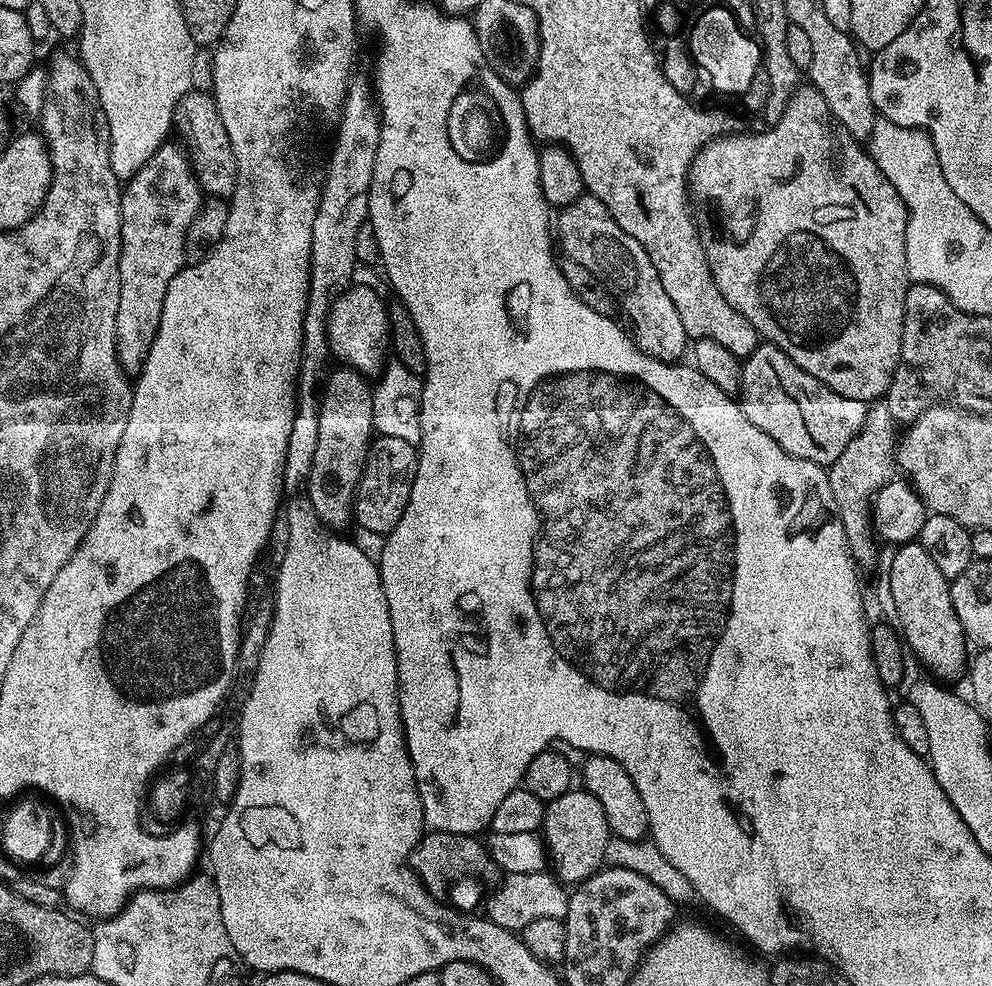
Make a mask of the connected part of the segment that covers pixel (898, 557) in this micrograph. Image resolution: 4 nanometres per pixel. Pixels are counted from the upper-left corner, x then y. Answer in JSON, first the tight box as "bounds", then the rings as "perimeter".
{"bounds":[888,542,970,682],"perimeter":[[[919,542],[899,545],[893,552],[896,553],[888,568],[888,592],[892,595],[895,623],[905,645],[911,655],[913,652],[933,672],[929,672],[933,677],[944,682],[952,682],[948,680],[956,680],[960,675],[963,677],[970,660],[970,644],[954,610],[951,583]]]}

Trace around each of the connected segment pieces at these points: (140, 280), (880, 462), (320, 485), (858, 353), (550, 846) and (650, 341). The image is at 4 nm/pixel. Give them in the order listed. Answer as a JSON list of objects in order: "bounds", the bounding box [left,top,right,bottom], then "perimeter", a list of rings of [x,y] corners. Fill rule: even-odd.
[{"bounds":[116,142,202,378],"perimeter":[[[165,142],[150,154],[150,158],[136,174],[123,185],[120,194],[122,226],[120,227],[120,289],[118,290],[118,314],[116,315],[116,357],[122,370],[130,378],[140,375],[150,346],[158,334],[158,322],[162,318],[162,302],[170,282],[185,267],[184,239],[194,214],[202,203],[200,183],[188,163],[188,153],[179,143]]]},{"bounds":[827,402,898,569],"perimeter":[[[876,402],[868,409],[866,422],[855,438],[838,454],[838,458],[827,469],[830,490],[846,530],[848,548],[861,569],[868,568],[876,560],[877,537],[872,527],[872,501],[897,475],[896,446],[898,443],[897,417],[892,415],[887,403]]]},{"bounds":[306,366,374,530],"perimeter":[[[337,366],[327,373],[322,384],[322,395],[318,400],[320,413],[318,414],[318,442],[314,442],[314,462],[310,466],[310,474],[306,481],[306,495],[312,504],[314,514],[328,530],[344,530],[348,520],[354,516],[354,501],[356,487],[360,485],[360,475],[364,469],[364,463],[368,457],[368,445],[374,439],[372,419],[372,388],[363,375],[352,367]]]},{"bounds":[712,86,910,402],"perimeter":[[[801,86],[790,98],[786,106],[786,114],[777,124],[771,125],[768,132],[760,132],[757,136],[749,134],[729,134],[728,144],[720,148],[724,156],[720,156],[720,184],[736,184],[732,192],[740,192],[740,196],[756,196],[756,204],[760,204],[760,220],[756,220],[756,236],[748,240],[748,244],[740,244],[741,249],[736,254],[737,262],[754,262],[762,264],[756,274],[760,278],[732,278],[732,268],[728,268],[728,276],[724,278],[726,264],[717,262],[712,272],[718,290],[722,290],[722,298],[742,314],[756,327],[756,331],[767,343],[781,348],[799,368],[806,370],[818,382],[822,382],[830,390],[842,394],[846,398],[854,398],[865,402],[876,402],[887,397],[888,387],[892,376],[900,365],[900,347],[902,346],[902,330],[904,329],[904,307],[906,294],[910,287],[908,279],[908,263],[906,262],[906,226],[908,225],[908,211],[900,201],[899,194],[894,190],[890,178],[882,174],[880,167],[874,162],[871,151],[861,141],[855,140],[834,118],[830,106],[826,106],[826,98],[817,88]]]},{"bounds":[542,790,610,886],"perimeter":[[[569,790],[562,794],[562,798],[547,801],[542,839],[554,865],[554,875],[561,884],[575,886],[600,871],[605,863],[604,855],[610,833],[606,814],[602,814],[598,798],[583,790]]]},{"bounds":[558,194,690,362],"perimeter":[[[591,194],[579,196],[570,206],[559,209],[560,232],[558,228],[558,248],[569,260],[578,262],[578,266],[586,266],[594,279],[599,280],[608,290],[609,296],[632,319],[636,327],[634,341],[636,347],[658,360],[676,362],[684,351],[690,348],[690,337],[682,326],[682,318],[678,318],[678,310],[674,310],[674,302],[662,287],[662,278],[658,278],[658,270],[650,262],[646,250],[602,206],[598,198]]]}]

